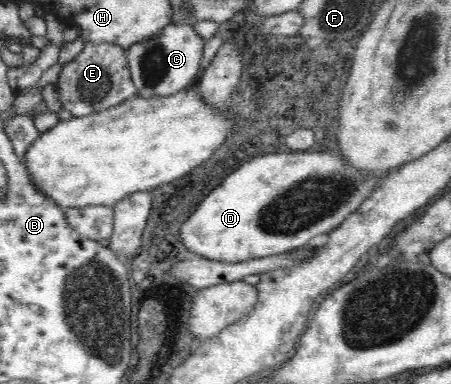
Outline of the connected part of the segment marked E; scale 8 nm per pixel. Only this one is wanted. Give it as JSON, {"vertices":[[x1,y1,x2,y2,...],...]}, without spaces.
{"vertices":[[85,42,81,53,67,62,56,82,62,108,73,116,89,116,110,109,138,95,127,52,113,43]]}

